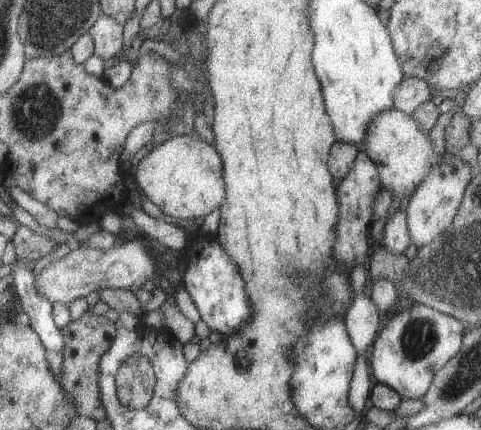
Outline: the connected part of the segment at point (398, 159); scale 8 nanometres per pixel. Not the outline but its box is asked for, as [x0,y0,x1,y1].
[363,108,444,197]

